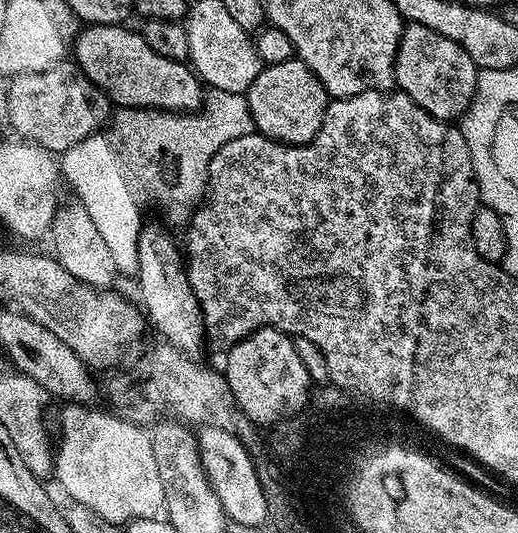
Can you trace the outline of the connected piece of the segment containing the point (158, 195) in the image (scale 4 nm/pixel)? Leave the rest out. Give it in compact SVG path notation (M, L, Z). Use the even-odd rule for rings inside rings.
M209 89L203 97L203 108L192 113L122 108L112 114L107 127L90 133L60 154L61 176L64 184L68 188L70 185L77 192L76 200L85 208L87 215L91 215L99 236L107 242L107 248L115 258L118 274L133 275L137 271L137 236L141 233L141 216L144 215L145 208L161 204L162 211L169 216L170 226L184 226L207 192L209 168L215 151L219 151L223 143L251 132L254 132L253 116L249 110L249 98L243 93Z

